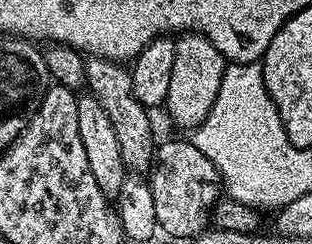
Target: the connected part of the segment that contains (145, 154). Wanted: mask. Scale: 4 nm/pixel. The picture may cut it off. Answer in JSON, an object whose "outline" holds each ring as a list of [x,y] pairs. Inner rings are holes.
{"outline":[[[88,57],[84,61],[86,73],[86,87],[91,95],[96,98],[98,105],[106,109],[110,117],[110,126],[118,136],[118,146],[122,152],[122,161],[125,168],[132,173],[144,173],[151,168],[154,142],[152,143],[152,119],[149,108],[134,97],[132,72],[123,62],[115,59],[101,59]],[[144,171],[144,172],[140,172]]]}

